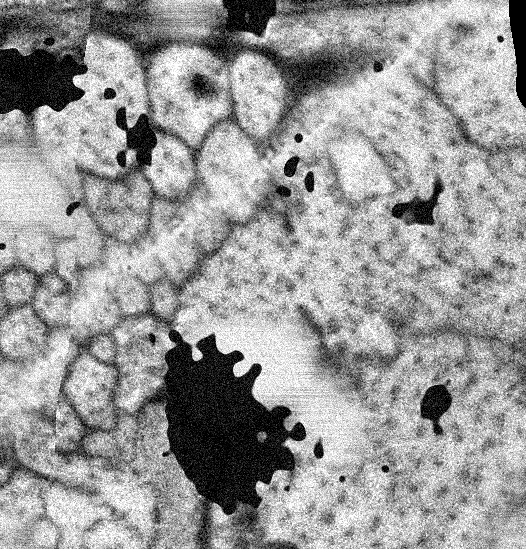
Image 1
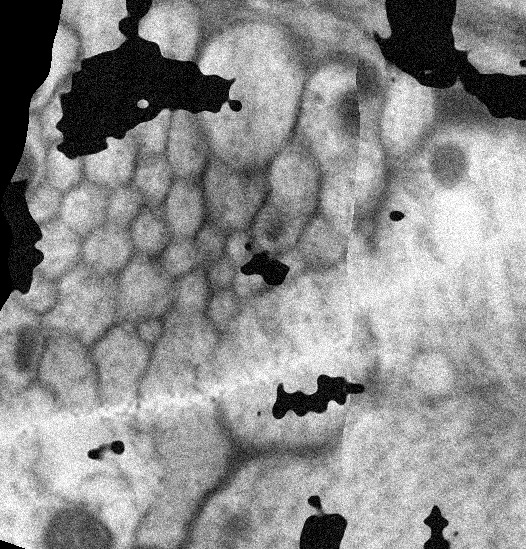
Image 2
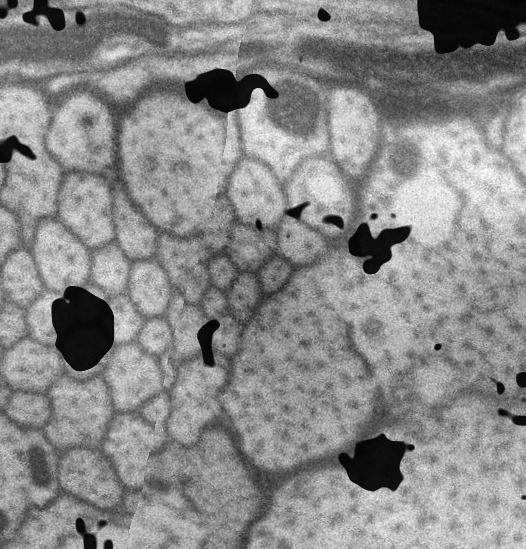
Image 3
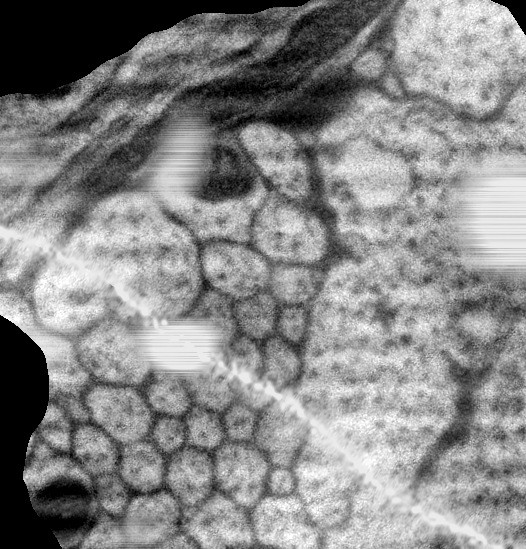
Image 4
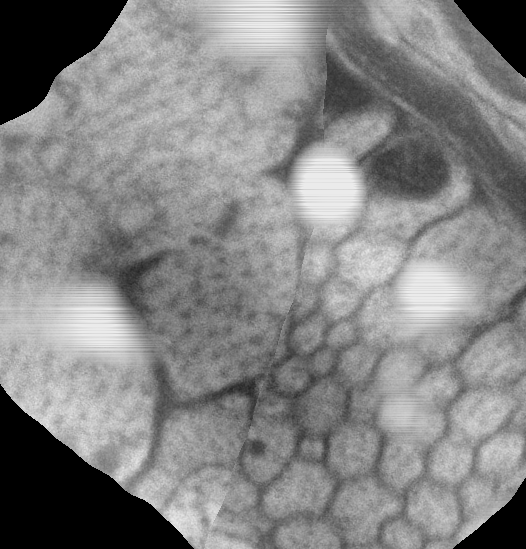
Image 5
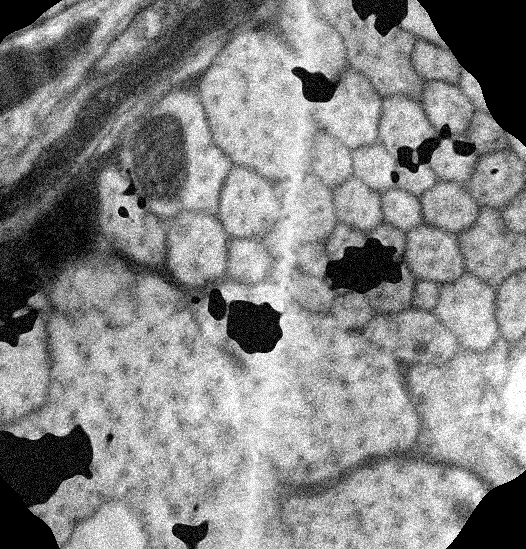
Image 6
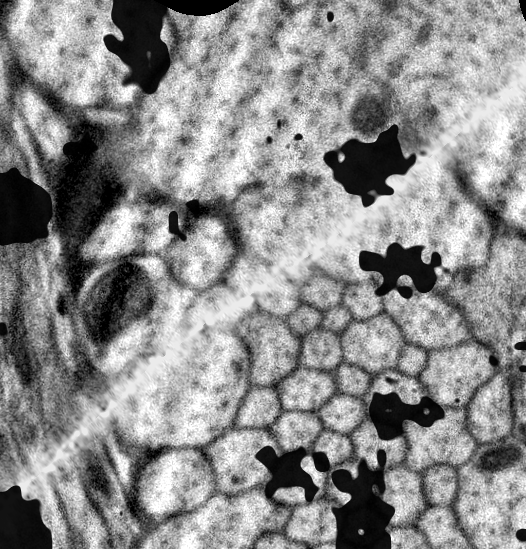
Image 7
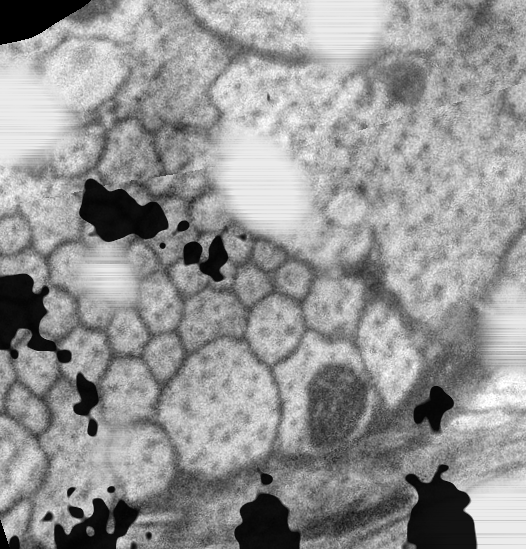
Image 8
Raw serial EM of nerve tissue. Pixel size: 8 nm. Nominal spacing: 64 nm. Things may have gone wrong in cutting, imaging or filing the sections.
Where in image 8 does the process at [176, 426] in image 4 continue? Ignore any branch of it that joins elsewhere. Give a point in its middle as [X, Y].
[95, 311]

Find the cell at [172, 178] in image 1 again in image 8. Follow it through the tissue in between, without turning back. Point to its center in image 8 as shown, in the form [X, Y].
[276, 323]

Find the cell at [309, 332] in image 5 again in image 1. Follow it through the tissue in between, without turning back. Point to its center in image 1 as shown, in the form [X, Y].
[179, 259]

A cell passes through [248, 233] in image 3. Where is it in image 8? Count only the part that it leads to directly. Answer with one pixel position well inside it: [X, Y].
[251, 284]

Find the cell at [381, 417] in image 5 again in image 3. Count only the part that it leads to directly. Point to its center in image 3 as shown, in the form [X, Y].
[122, 322]

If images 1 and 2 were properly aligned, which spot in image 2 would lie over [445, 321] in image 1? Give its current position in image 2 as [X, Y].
[500, 383]

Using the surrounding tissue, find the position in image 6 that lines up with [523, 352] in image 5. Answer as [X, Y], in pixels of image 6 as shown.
[341, 75]

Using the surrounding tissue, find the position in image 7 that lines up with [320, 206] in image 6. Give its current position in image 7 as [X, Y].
[271, 367]

